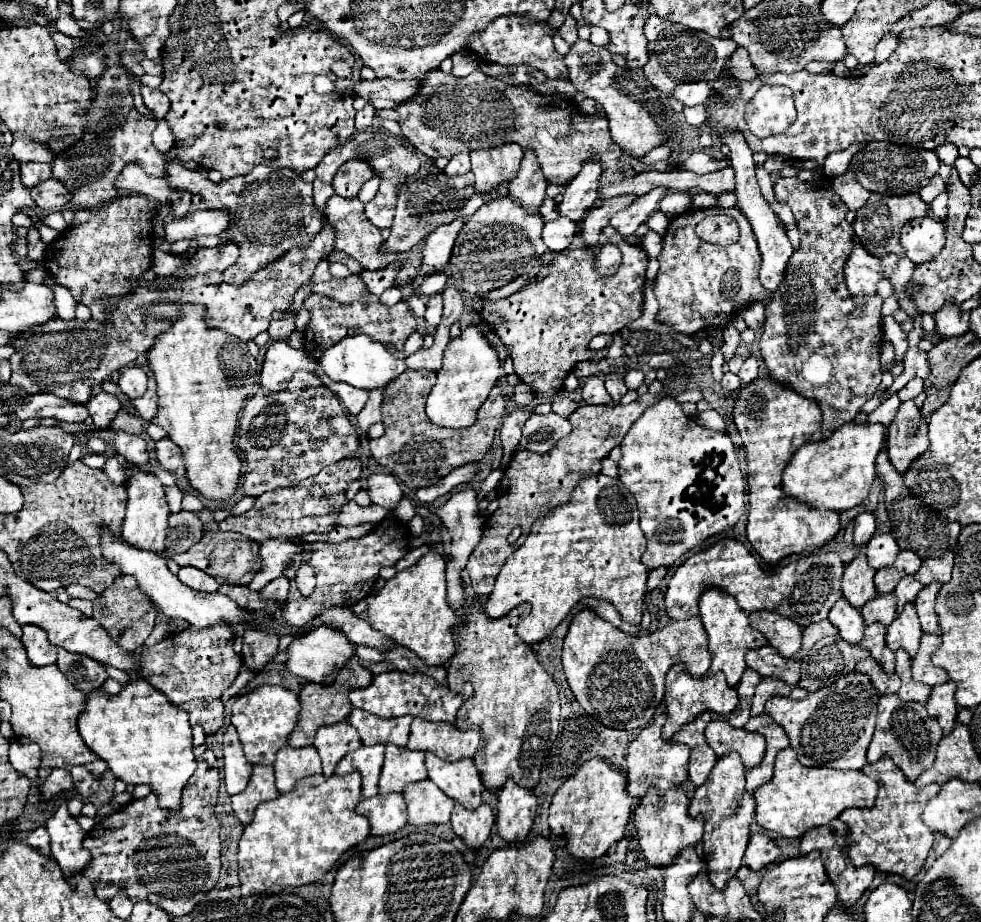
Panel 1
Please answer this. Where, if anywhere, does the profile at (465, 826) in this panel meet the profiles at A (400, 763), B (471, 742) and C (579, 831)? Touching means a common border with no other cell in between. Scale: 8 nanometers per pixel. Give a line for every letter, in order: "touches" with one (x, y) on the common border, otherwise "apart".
A: apart
B: apart
C: apart

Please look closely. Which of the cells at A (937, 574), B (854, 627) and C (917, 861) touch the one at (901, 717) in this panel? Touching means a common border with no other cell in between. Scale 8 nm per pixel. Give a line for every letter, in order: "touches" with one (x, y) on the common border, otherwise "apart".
A: apart
B: apart
C: touches (894, 765)

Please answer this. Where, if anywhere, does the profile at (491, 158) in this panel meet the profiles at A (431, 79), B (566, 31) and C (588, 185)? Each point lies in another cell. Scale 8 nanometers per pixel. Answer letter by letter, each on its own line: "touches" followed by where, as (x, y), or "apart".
A: touches (499, 145)
B: apart
C: apart

